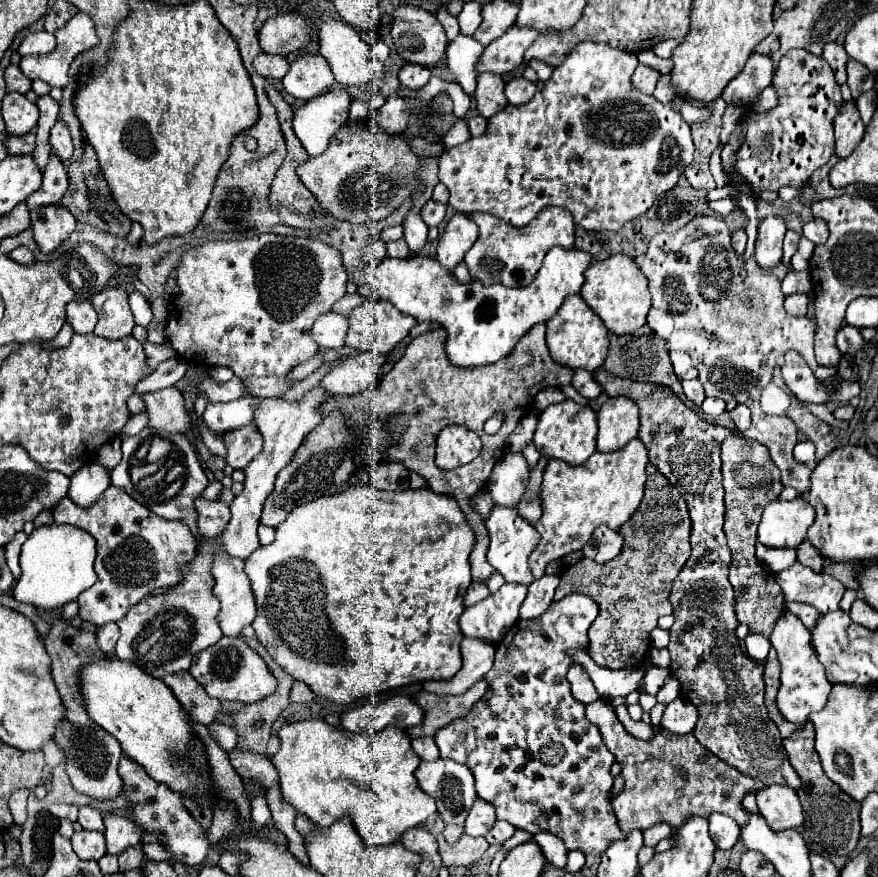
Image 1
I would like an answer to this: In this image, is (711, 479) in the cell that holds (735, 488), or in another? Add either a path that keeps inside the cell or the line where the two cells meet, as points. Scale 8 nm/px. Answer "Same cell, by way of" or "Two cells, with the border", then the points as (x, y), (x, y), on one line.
Two cells, with the border (730, 568), (731, 550), (728, 548), (727, 538), (723, 529), (725, 522), (725, 490), (721, 471), (721, 445), (733, 433)

